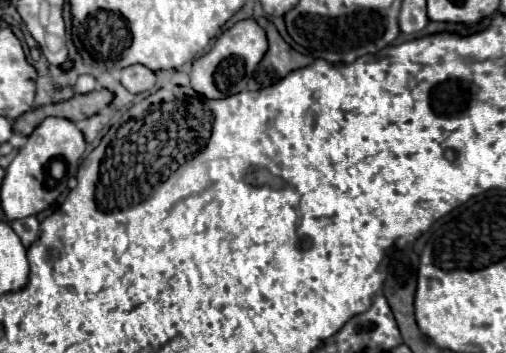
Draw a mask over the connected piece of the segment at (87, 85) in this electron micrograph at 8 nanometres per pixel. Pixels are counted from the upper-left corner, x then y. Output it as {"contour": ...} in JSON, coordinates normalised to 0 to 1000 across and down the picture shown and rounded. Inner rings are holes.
{"contour":[[[176,210],[156,215],[156,227],[152,227],[152,238],[148,238],[148,255],[152,255],[156,266],[172,266],[172,261],[180,261],[180,255],[188,255],[188,249],[192,249],[192,227],[188,227],[184,215],[176,215]]]}

